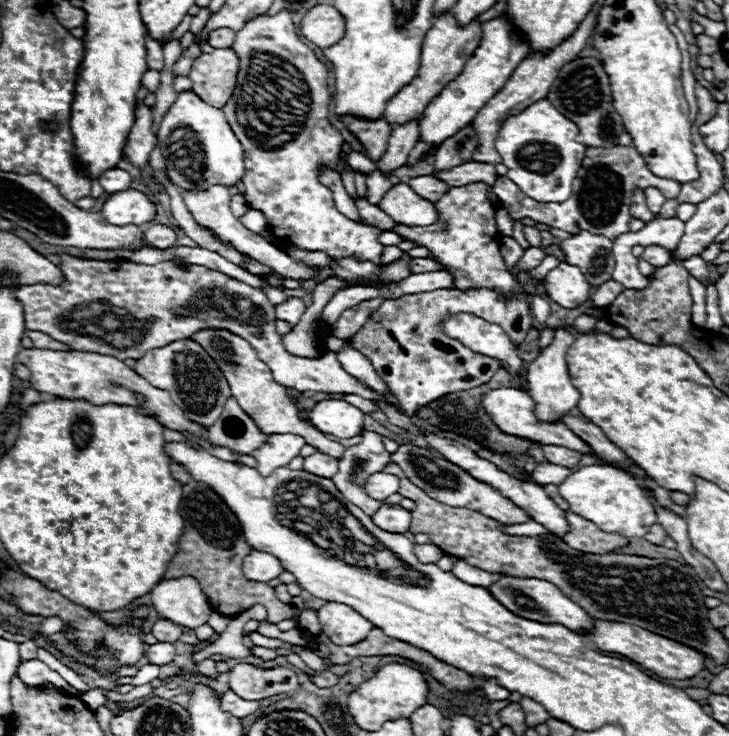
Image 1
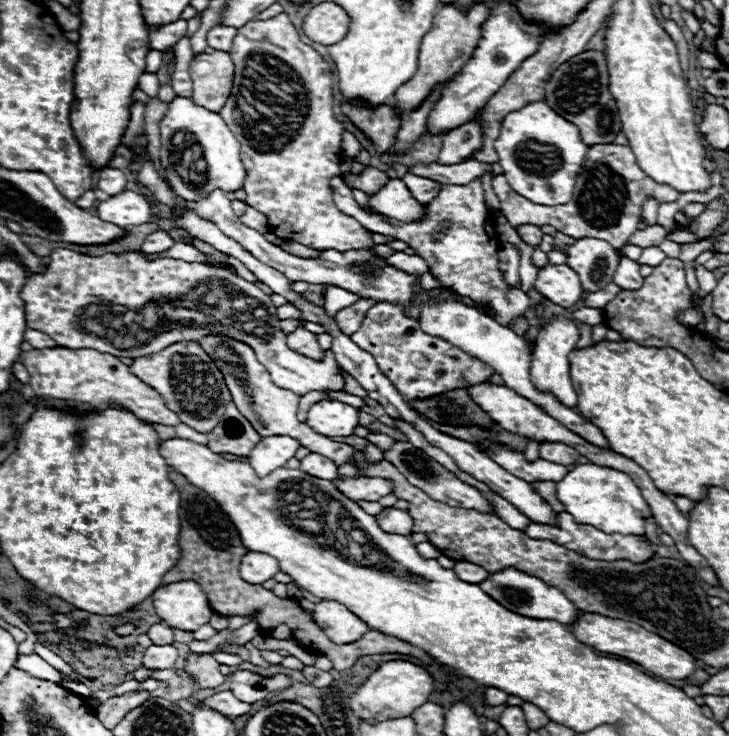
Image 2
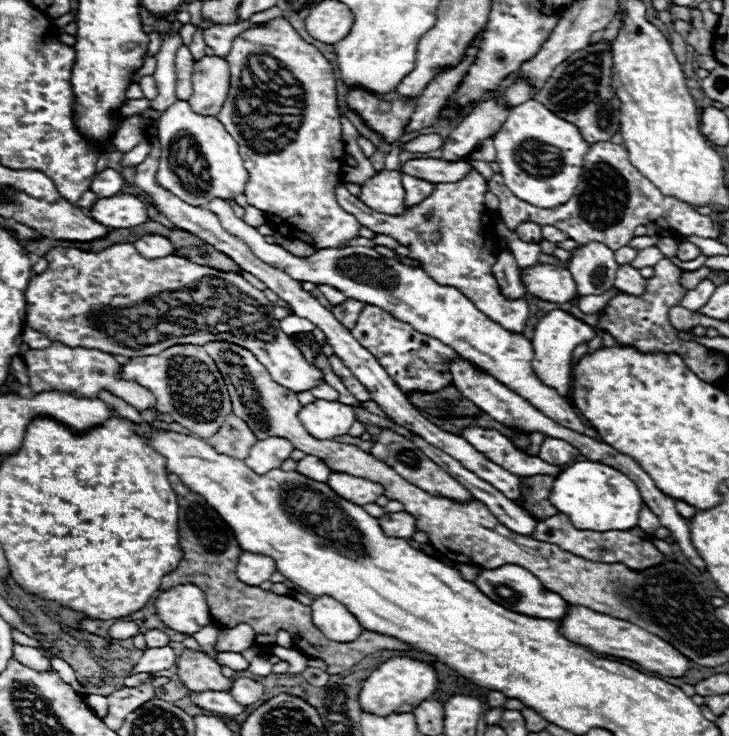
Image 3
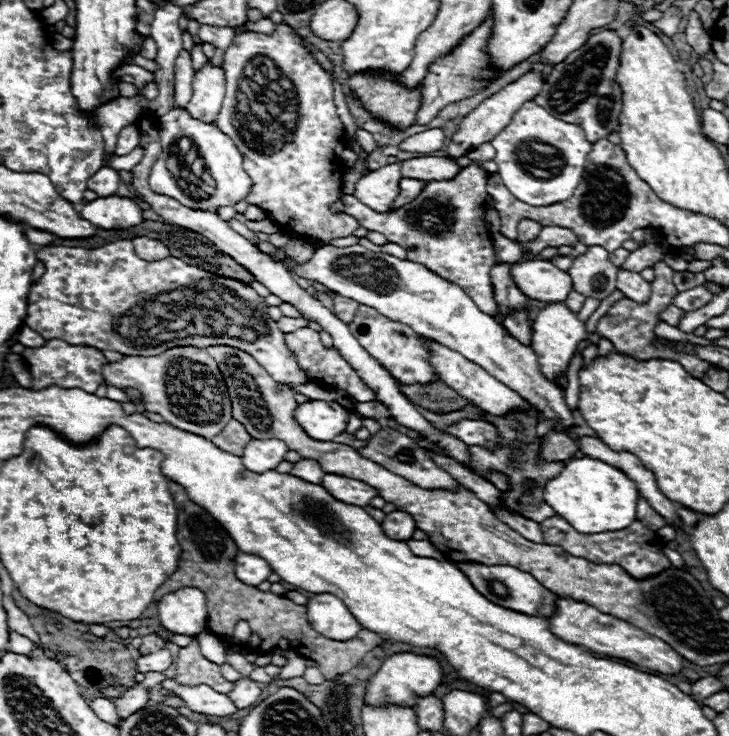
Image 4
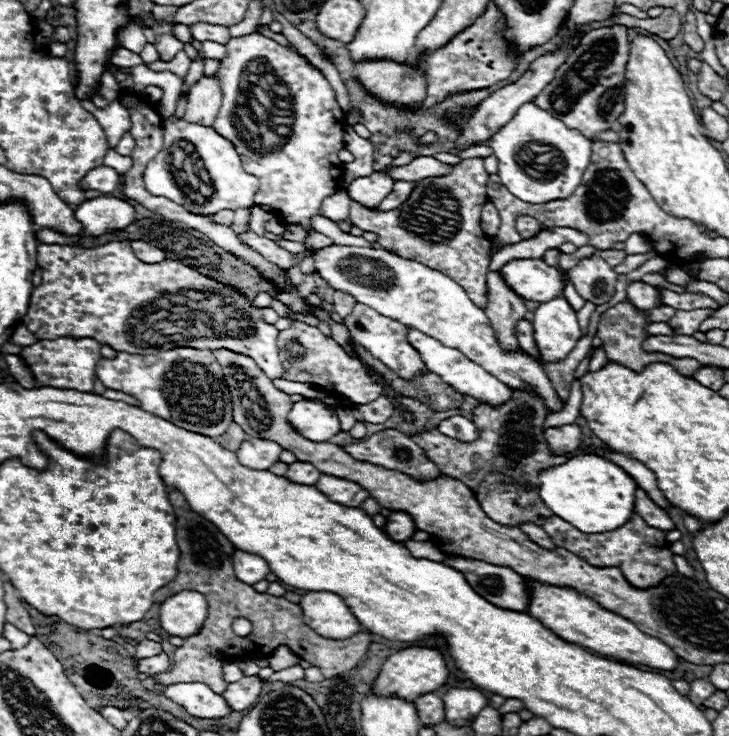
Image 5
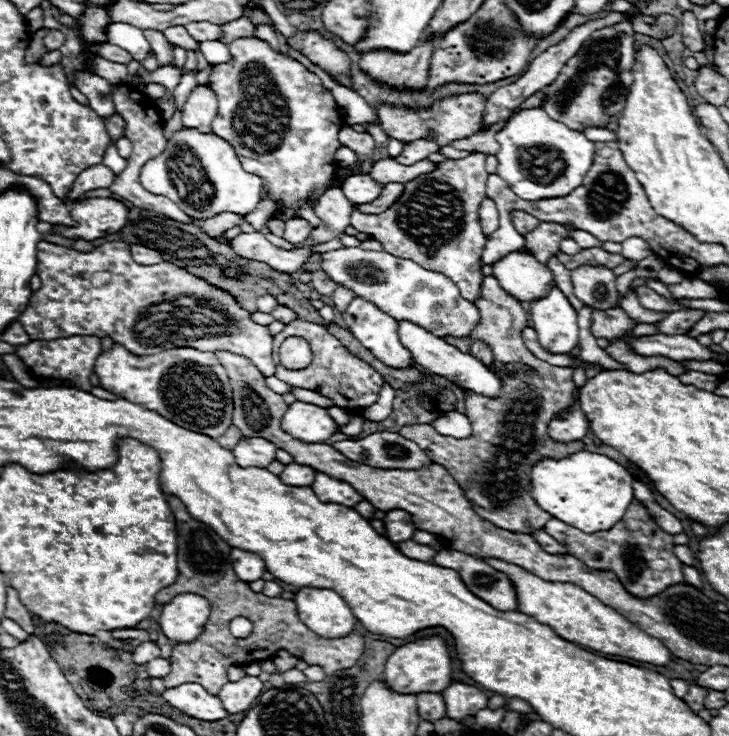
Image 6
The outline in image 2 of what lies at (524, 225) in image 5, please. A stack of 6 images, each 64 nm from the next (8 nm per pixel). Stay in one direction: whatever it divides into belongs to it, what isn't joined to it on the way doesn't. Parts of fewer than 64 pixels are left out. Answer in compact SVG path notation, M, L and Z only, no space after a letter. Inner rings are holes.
M522 224L522 226L518 226L516 230L518 230L520 238L522 238L524 242L532 244L532 246L538 246L540 240L542 240L542 230L540 230L538 226L534 226L534 224Z

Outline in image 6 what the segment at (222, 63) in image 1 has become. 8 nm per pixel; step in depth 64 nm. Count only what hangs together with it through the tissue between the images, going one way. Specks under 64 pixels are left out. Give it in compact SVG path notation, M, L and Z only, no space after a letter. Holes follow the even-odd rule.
M208 86L194 88L182 108L182 126L196 128L198 132L212 132L210 124L216 116L216 96Z

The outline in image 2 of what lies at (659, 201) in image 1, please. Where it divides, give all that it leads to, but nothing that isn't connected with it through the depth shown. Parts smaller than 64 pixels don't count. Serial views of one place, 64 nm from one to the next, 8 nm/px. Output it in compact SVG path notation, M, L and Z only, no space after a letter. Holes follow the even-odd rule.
M646 200L644 204L644 222L650 226L650 224L656 224L656 212L658 212L658 202L656 200Z

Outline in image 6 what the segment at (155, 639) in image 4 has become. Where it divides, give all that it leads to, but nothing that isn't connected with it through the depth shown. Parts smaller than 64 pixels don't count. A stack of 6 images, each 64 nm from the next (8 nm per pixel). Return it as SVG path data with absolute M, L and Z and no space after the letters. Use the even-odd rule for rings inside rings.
M142 642L140 646L134 648L132 652L132 662L144 666L148 660L154 660L160 656L160 648L154 642Z

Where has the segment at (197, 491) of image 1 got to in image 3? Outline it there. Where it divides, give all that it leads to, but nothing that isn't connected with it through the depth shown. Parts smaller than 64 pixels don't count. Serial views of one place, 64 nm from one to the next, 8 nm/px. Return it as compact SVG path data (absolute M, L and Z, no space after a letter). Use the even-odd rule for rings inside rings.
M170 474L170 484L172 484L172 490L176 492L178 504L180 504L180 548L182 548L184 556L182 556L178 568L174 572L170 572L168 576L164 576L164 580L160 584L160 592L174 588L178 584L196 584L206 594L212 622L218 628L234 628L236 624L246 622L254 628L254 632L256 632L254 642L260 646L274 646L276 644L274 634L278 630L286 630L292 636L296 650L300 650L308 658L320 658L326 662L326 666L328 666L326 672L330 676L350 670L364 656L368 656L376 650L406 650L408 648L408 644L404 644L396 638L390 638L390 636L384 636L378 632L370 632L370 630L364 630L354 642L332 642L312 624L308 606L296 602L294 598L278 596L274 592L266 592L262 588L254 588L254 586L240 582L236 578L236 564L242 554L242 548L238 546L232 530L224 524L224 520L220 520L220 516L200 496L190 492L180 482L178 476Z

